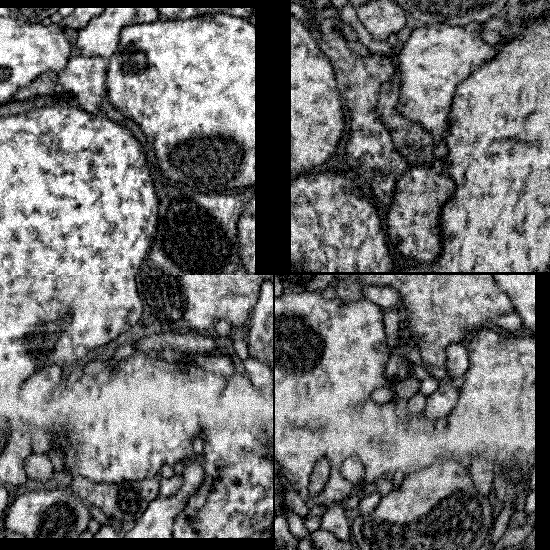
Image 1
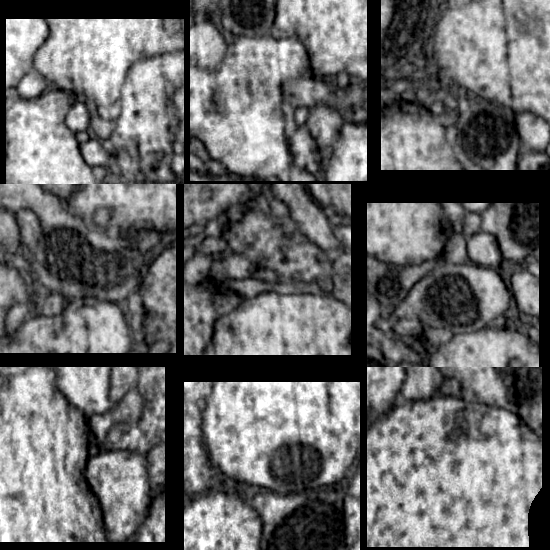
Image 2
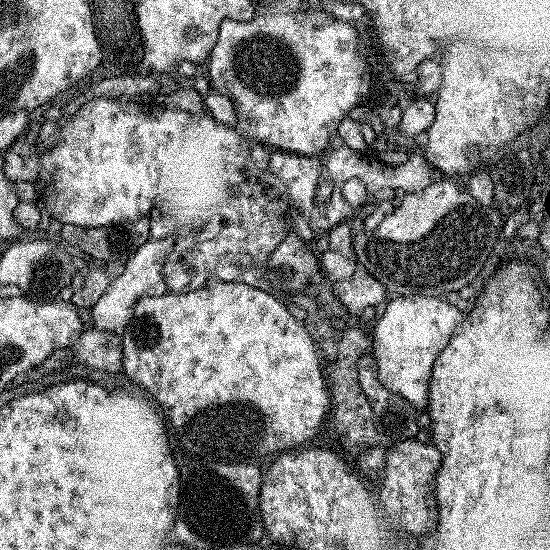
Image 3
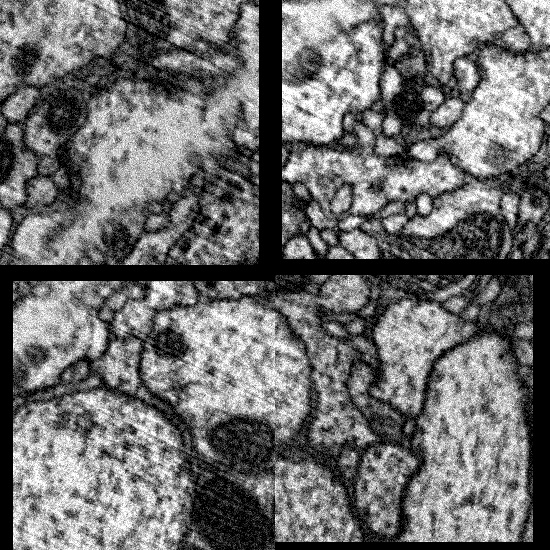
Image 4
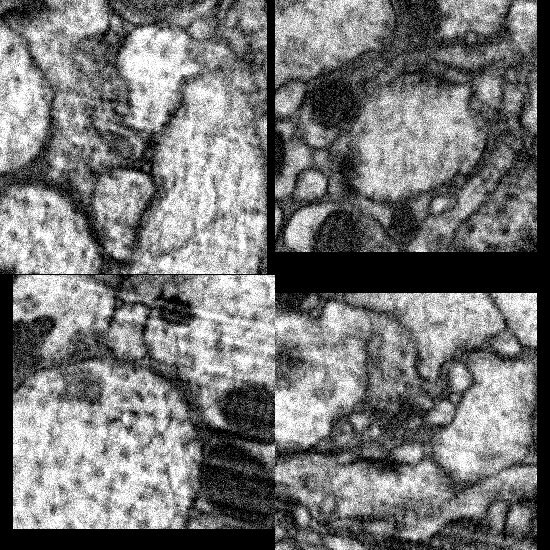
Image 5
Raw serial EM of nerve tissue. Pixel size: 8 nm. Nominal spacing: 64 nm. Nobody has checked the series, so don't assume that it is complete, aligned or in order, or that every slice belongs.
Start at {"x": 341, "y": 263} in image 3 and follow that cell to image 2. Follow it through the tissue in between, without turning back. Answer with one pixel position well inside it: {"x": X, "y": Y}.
{"x": 198, "y": 270}

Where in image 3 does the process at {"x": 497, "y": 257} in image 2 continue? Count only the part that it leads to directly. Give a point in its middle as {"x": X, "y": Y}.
{"x": 26, "y": 214}

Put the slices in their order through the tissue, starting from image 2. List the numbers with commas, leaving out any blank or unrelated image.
2, 5, 4, 1, 3

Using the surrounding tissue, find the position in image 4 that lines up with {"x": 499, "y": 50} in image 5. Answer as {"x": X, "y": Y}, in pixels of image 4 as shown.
{"x": 229, "y": 59}

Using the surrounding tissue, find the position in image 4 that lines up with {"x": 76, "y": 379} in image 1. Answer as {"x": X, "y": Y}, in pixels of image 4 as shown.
{"x": 58, "y": 96}

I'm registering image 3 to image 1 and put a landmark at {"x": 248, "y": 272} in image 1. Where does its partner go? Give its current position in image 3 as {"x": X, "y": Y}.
{"x": 273, "y": 540}

